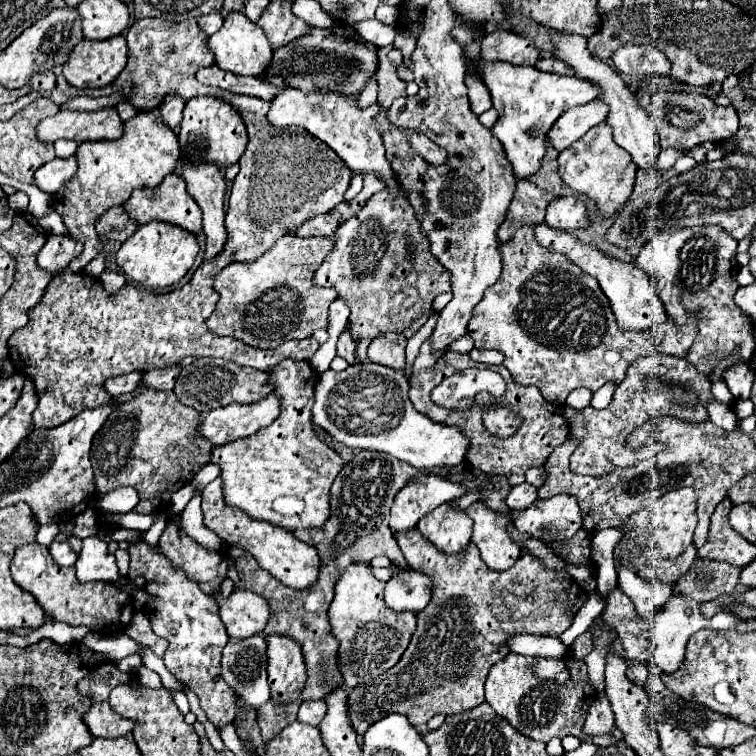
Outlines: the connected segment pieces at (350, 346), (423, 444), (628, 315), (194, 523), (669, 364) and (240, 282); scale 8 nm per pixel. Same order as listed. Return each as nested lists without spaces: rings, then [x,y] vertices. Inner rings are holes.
[[[348,327],[342,331],[340,339],[338,339],[338,347],[336,351],[346,351],[346,361],[348,363],[354,363],[354,349],[356,349],[356,343],[352,341],[350,333],[348,333]]]
[[[364,361],[360,365],[350,365],[340,373],[328,369],[320,373],[318,383],[314,387],[316,401],[312,407],[312,421],[346,447],[384,451],[416,469],[430,469],[436,465],[458,465],[460,461],[464,461],[468,439],[460,431],[456,431],[456,427],[434,423],[426,415],[418,413],[408,399],[408,389],[410,383],[404,371],[392,371],[384,365],[376,365],[370,361]]]
[[[544,223],[534,225],[534,235],[536,241],[543,247],[558,251],[562,255],[566,255],[570,261],[574,261],[584,273],[594,275],[604,291],[604,295],[610,301],[612,313],[616,315],[618,327],[622,331],[644,331],[648,327],[652,327],[652,323],[664,323],[666,321],[666,311],[664,305],[660,301],[658,289],[656,285],[648,279],[648,275],[634,263],[622,263],[616,259],[610,259],[606,255],[602,255],[598,249],[594,249],[592,245],[584,245],[578,239],[574,239],[568,231],[556,230]]]
[[[194,495],[190,499],[190,503],[186,505],[186,509],[180,515],[180,533],[188,535],[190,539],[194,539],[198,545],[202,545],[204,549],[210,551],[218,551],[226,545],[212,529],[208,529],[204,525],[204,517],[202,517],[202,509],[200,509],[200,495]]]
[[[652,355],[652,357],[634,361],[628,367],[624,381],[618,385],[618,389],[612,397],[612,403],[606,409],[594,409],[594,407],[574,409],[568,405],[562,407],[562,417],[566,419],[566,423],[570,427],[570,435],[572,435],[572,439],[578,441],[578,445],[570,457],[572,473],[600,475],[600,473],[612,471],[614,467],[628,465],[632,459],[632,451],[626,447],[626,437],[648,417],[652,419],[652,417],[660,417],[660,413],[666,413],[666,415],[672,415],[676,419],[696,423],[696,425],[708,421],[706,405],[714,399],[710,387],[712,387],[712,383],[708,381],[708,377],[704,377],[692,365],[688,365],[686,359],[680,359],[674,355]],[[652,373],[660,373],[660,377],[680,377],[680,381],[688,381],[688,385],[692,385],[692,389],[696,389],[696,393],[700,393],[700,409],[696,409],[696,413],[684,413],[684,409],[672,409],[672,405],[668,405],[668,397],[650,399],[650,395],[644,393],[644,377],[648,377]]]
[[[290,233],[254,263],[232,263],[224,267],[214,279],[214,289],[220,293],[220,299],[214,313],[206,319],[206,327],[218,337],[230,335],[258,349],[272,349],[290,339],[306,339],[314,329],[326,327],[328,305],[336,299],[336,293],[332,289],[316,287],[312,283],[312,273],[332,253],[332,247],[334,241],[330,237],[294,237]]]

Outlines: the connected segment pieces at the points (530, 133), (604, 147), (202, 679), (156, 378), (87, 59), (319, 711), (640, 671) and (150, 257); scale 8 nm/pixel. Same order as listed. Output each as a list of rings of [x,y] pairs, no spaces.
[[[464,55],[464,61],[466,67],[472,69],[490,91],[492,105],[498,111],[498,121],[492,127],[492,133],[502,143],[508,161],[514,167],[516,179],[526,179],[532,173],[536,173],[536,169],[540,169],[540,159],[544,157],[544,149],[546,149],[546,133],[552,127],[552,123],[566,109],[596,99],[596,87],[576,77],[544,73],[530,65],[518,67],[508,61],[486,61],[480,55],[474,61],[470,61]]]
[[[604,121],[558,155],[558,173],[564,185],[590,197],[602,217],[612,217],[628,201],[634,187],[636,169],[638,167],[634,165],[630,153],[614,143],[612,127]]]
[[[144,541],[132,543],[130,547],[130,573],[128,579],[148,593],[156,595],[152,603],[148,603],[148,619],[156,635],[168,639],[168,649],[164,653],[166,669],[198,697],[200,709],[206,713],[208,721],[220,733],[226,725],[236,719],[236,695],[224,679],[220,677],[220,657],[222,649],[228,643],[228,633],[218,615],[218,603],[214,597],[202,593],[194,581],[188,581],[184,573],[174,569],[170,561],[158,551],[150,549]]]
[[[178,365],[164,367],[164,369],[152,369],[152,371],[146,371],[144,373],[144,379],[142,381],[144,381],[144,387],[148,387],[148,389],[172,391],[178,373],[180,373],[180,367]]]
[[[124,35],[104,41],[84,39],[72,49],[62,75],[74,87],[106,87],[128,63],[128,43]]]
[[[304,701],[300,705],[300,721],[302,723],[318,725],[324,715],[326,715],[326,703],[324,701]]]
[[[638,663],[638,665],[630,665],[628,671],[626,671],[628,679],[636,685],[644,685],[644,681],[648,679],[648,663]]]
[[[152,221],[152,223],[140,225],[138,231],[122,243],[122,247],[116,253],[116,263],[130,281],[150,289],[166,289],[178,283],[190,271],[198,251],[200,247],[192,233],[180,227],[174,227],[170,223]]]

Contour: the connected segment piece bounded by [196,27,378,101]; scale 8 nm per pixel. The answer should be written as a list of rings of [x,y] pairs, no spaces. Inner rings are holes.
[[[310,27],[310,31],[292,43],[274,49],[272,61],[268,63],[264,77],[252,77],[252,75],[236,75],[230,71],[222,71],[218,65],[204,67],[196,73],[198,81],[204,85],[214,85],[232,93],[252,95],[264,101],[272,101],[274,95],[278,95],[286,87],[300,89],[302,93],[314,93],[314,91],[336,91],[344,97],[358,97],[366,83],[378,73],[378,55],[376,45],[366,43],[356,29],[348,27],[332,27],[332,29],[320,29]]]

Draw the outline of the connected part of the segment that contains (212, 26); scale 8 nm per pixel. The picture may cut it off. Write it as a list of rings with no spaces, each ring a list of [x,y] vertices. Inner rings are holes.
[[[216,13],[216,15],[200,15],[200,17],[196,17],[196,23],[200,25],[200,29],[202,29],[206,35],[216,33],[216,31],[220,29],[222,21],[224,21],[224,19],[222,19],[220,13]]]

